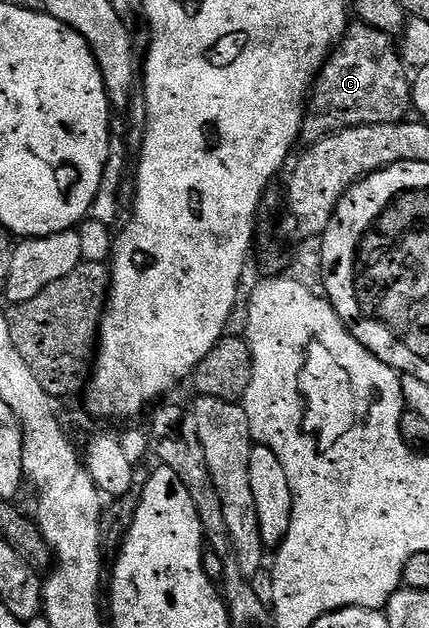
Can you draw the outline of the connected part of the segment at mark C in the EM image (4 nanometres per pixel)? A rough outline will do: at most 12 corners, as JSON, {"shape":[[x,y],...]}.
{"shape":[[353,24],[307,99],[301,138],[410,117],[394,39]]}

